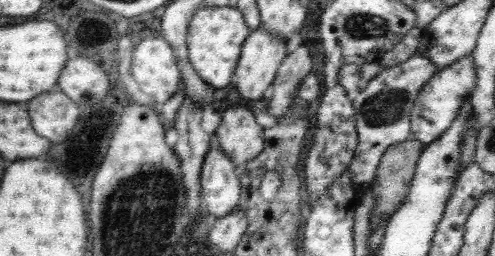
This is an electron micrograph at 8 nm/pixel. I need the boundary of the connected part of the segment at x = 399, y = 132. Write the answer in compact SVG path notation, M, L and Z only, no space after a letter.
M415 53L403 63L382 68L373 79L369 80L365 90L353 99L358 143L354 161L347 171L352 174L351 180L357 186L364 188L371 186L377 176L383 154L390 145L414 139L410 129L411 111L421 87L437 70L437 64L431 58L425 54Z

